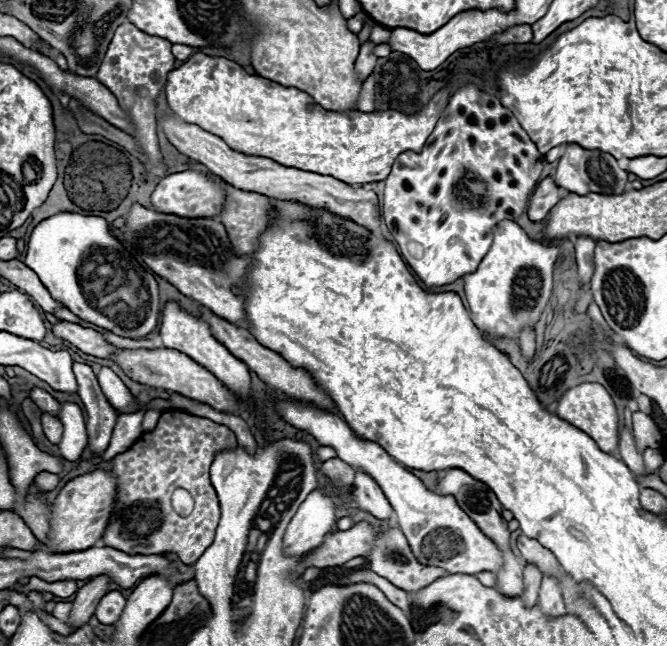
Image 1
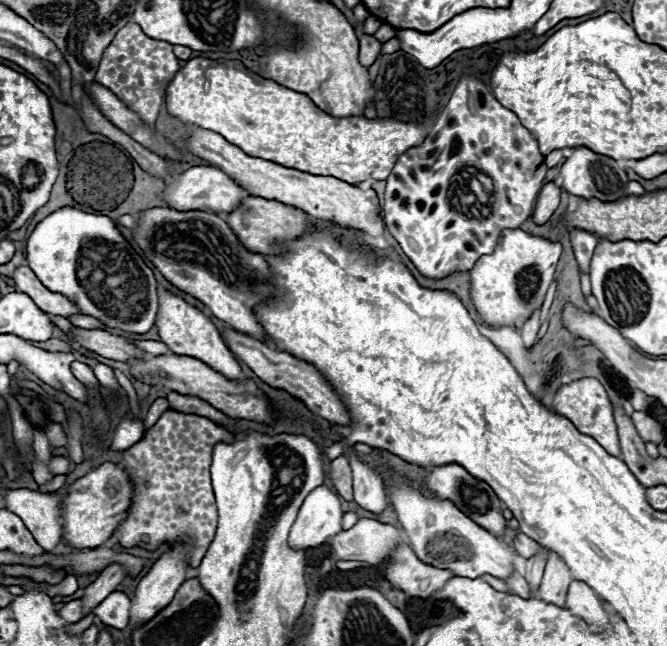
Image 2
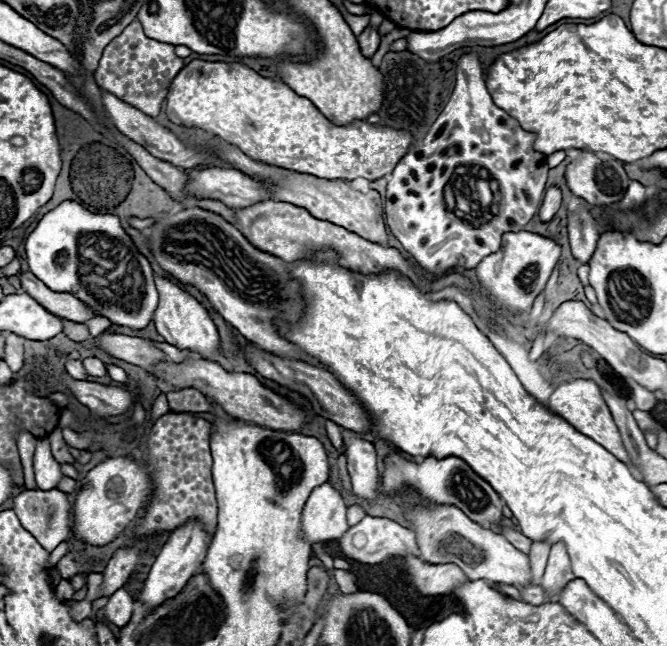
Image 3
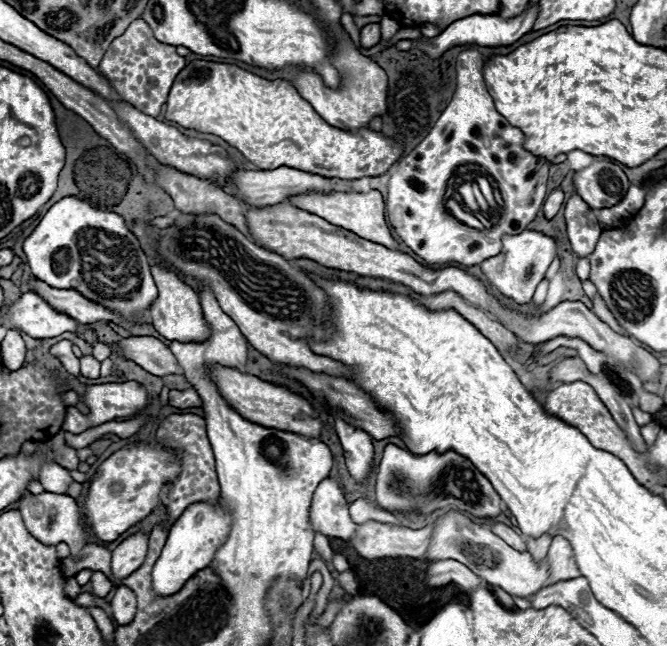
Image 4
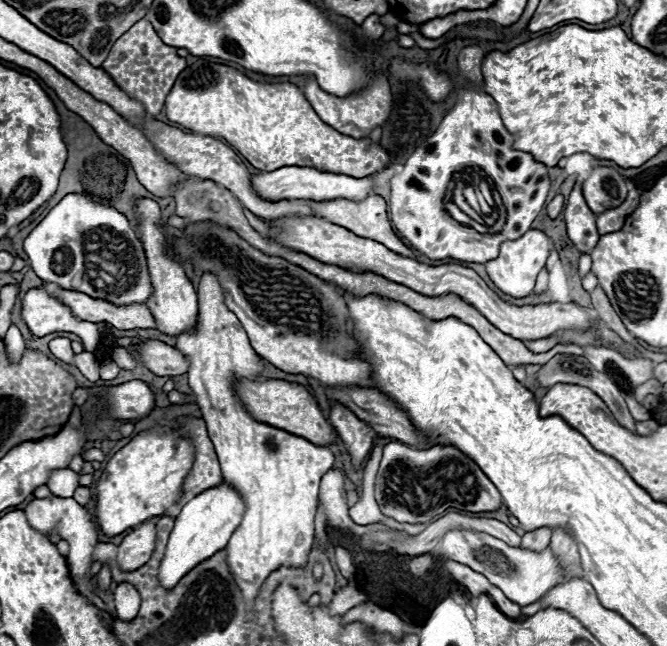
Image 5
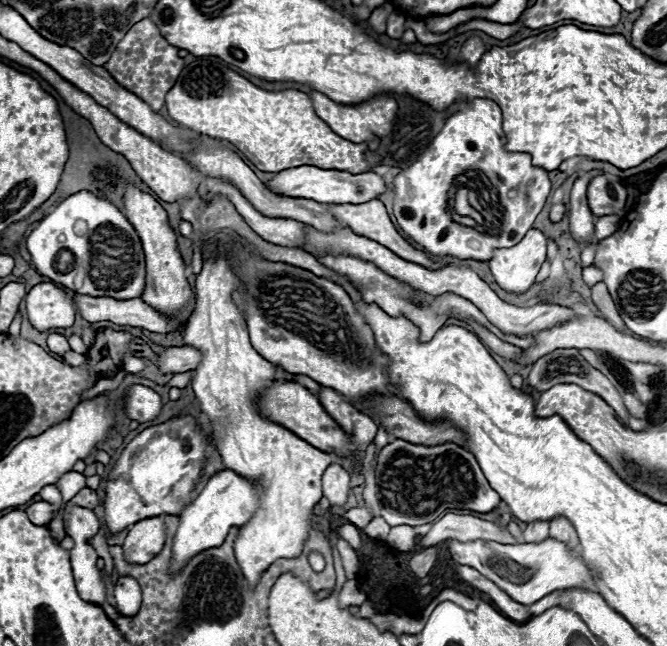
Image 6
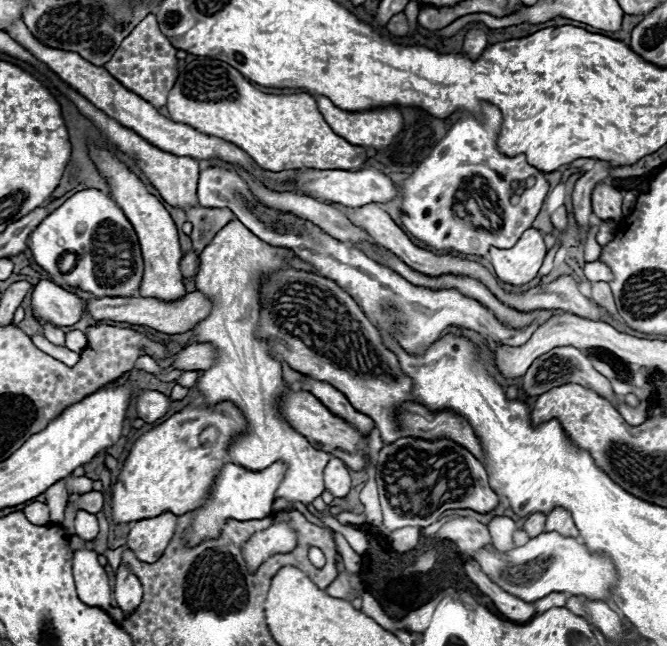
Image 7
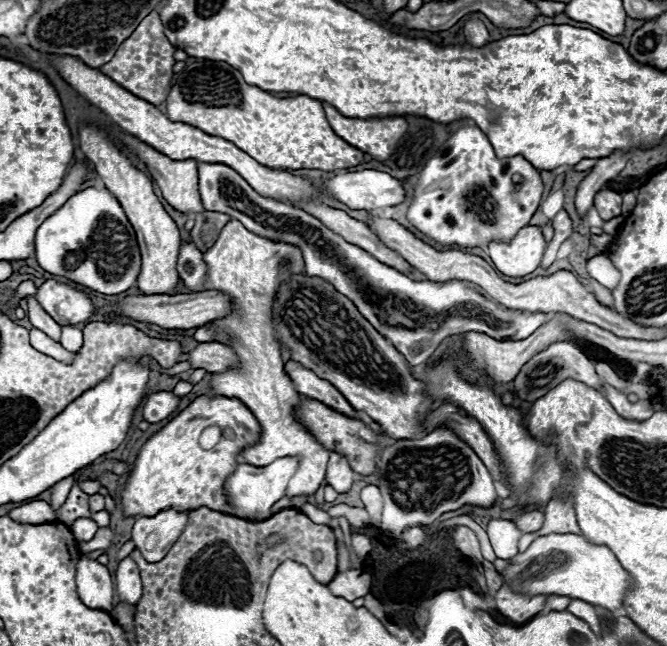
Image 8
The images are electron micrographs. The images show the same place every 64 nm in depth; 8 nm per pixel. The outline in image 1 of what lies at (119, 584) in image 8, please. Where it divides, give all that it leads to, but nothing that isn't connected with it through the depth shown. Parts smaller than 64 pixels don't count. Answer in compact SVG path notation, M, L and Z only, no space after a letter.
M118 590L108 592L108 594L104 594L104 598L96 606L96 618L102 624L112 624L122 614L124 606L126 606L126 598Z

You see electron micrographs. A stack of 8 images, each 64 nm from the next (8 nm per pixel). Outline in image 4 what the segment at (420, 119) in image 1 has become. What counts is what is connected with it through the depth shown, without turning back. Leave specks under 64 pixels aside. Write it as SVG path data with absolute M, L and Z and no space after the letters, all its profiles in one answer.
M190 62L172 84L166 102L166 118L184 128L220 136L260 170L292 166L326 178L374 178L386 174L404 152L402 142L382 132L370 128L346 132L330 126L318 116L310 102L300 98L288 80L266 80L234 64Z

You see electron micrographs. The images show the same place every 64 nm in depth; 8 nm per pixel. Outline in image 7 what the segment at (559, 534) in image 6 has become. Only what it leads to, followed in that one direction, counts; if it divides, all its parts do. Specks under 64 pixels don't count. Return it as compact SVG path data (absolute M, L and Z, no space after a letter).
M556 508L546 516L546 530L548 532L558 532L562 536L578 538L578 530L576 530L576 526L572 522L572 516L562 508Z

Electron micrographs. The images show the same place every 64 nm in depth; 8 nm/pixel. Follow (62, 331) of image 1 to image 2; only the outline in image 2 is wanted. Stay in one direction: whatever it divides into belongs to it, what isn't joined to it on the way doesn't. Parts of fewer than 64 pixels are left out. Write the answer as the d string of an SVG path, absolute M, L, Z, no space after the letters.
M74 328L74 342L78 342L82 348L110 358L110 360L120 360L120 362L128 362L132 358L142 358L148 356L146 352L138 350L136 346L124 342L124 338L120 336L112 336L104 330L84 330L84 328Z

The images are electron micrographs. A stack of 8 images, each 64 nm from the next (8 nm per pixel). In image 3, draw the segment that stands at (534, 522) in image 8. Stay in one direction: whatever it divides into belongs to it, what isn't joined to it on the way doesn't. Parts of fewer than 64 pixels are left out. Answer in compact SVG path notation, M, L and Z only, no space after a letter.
M546 542L532 544L532 554L528 554L528 556L530 556L530 572L532 572L534 584L540 584L540 578L544 574L544 566L548 560L548 552L550 552L550 544L546 544Z

